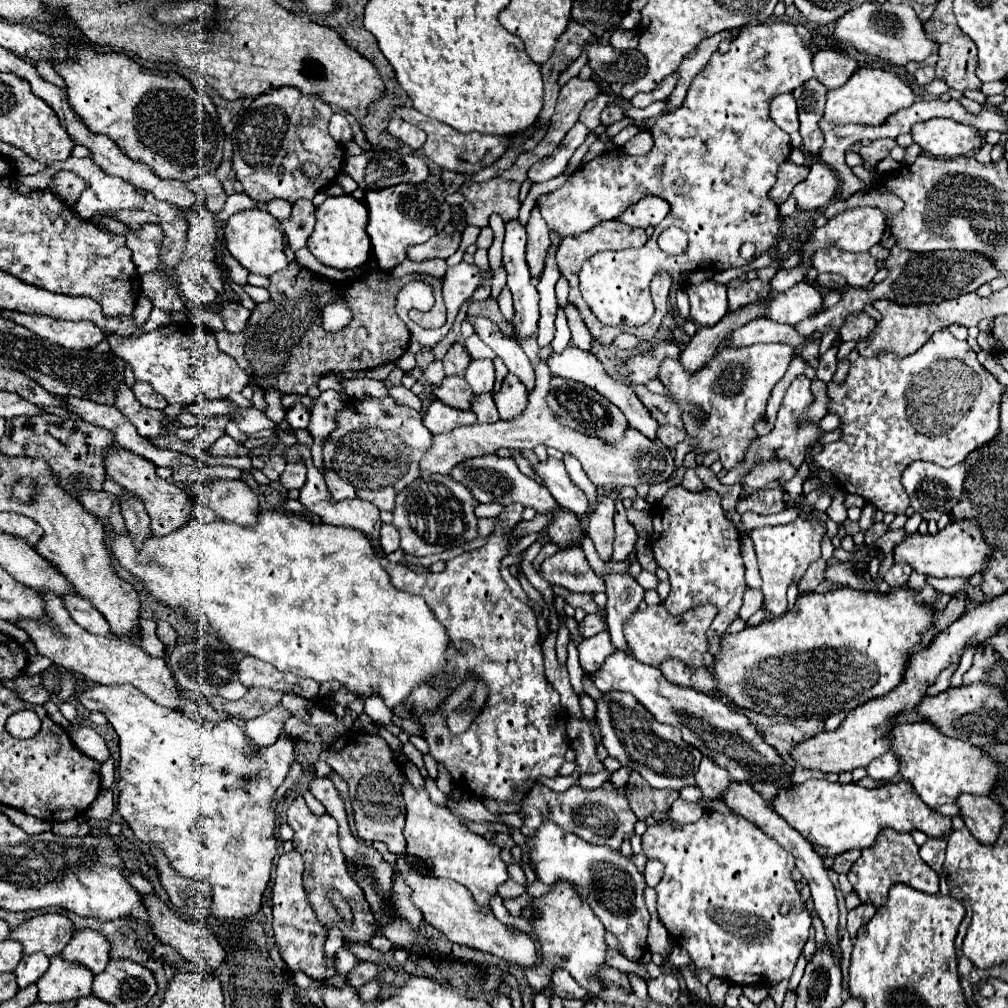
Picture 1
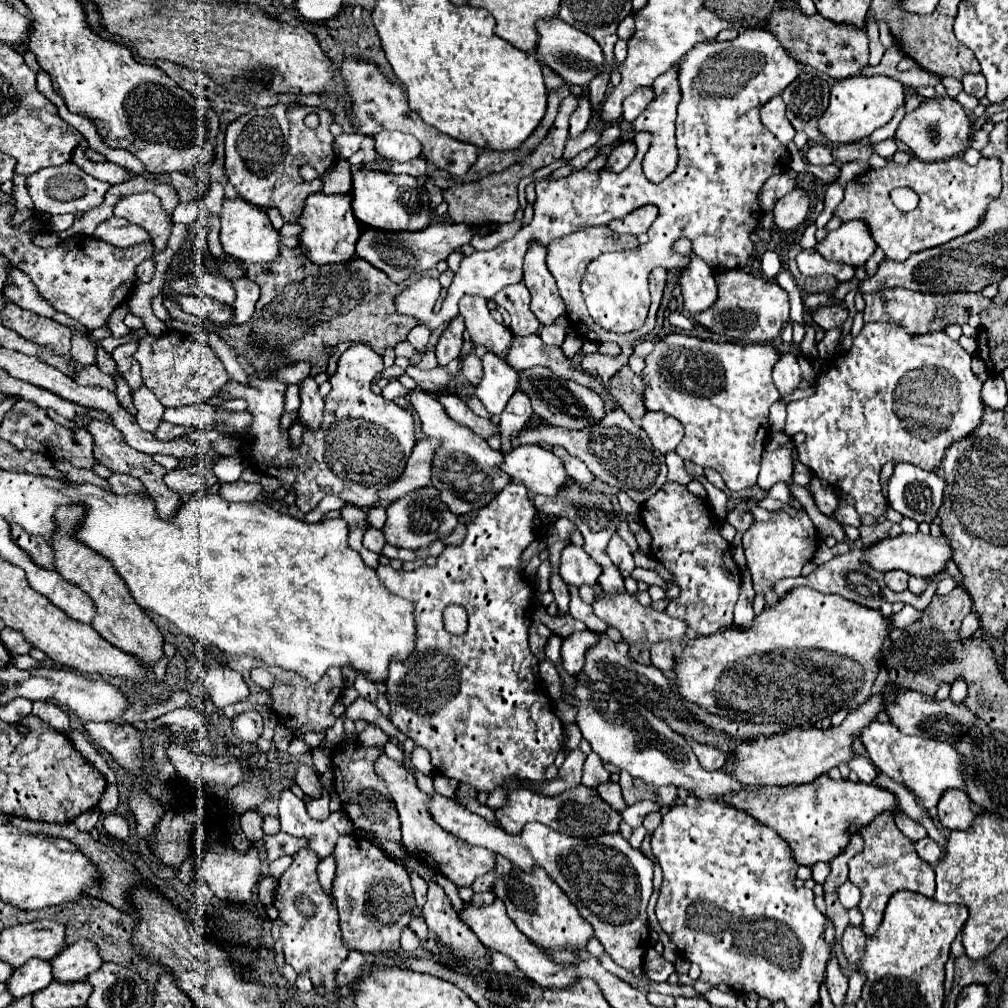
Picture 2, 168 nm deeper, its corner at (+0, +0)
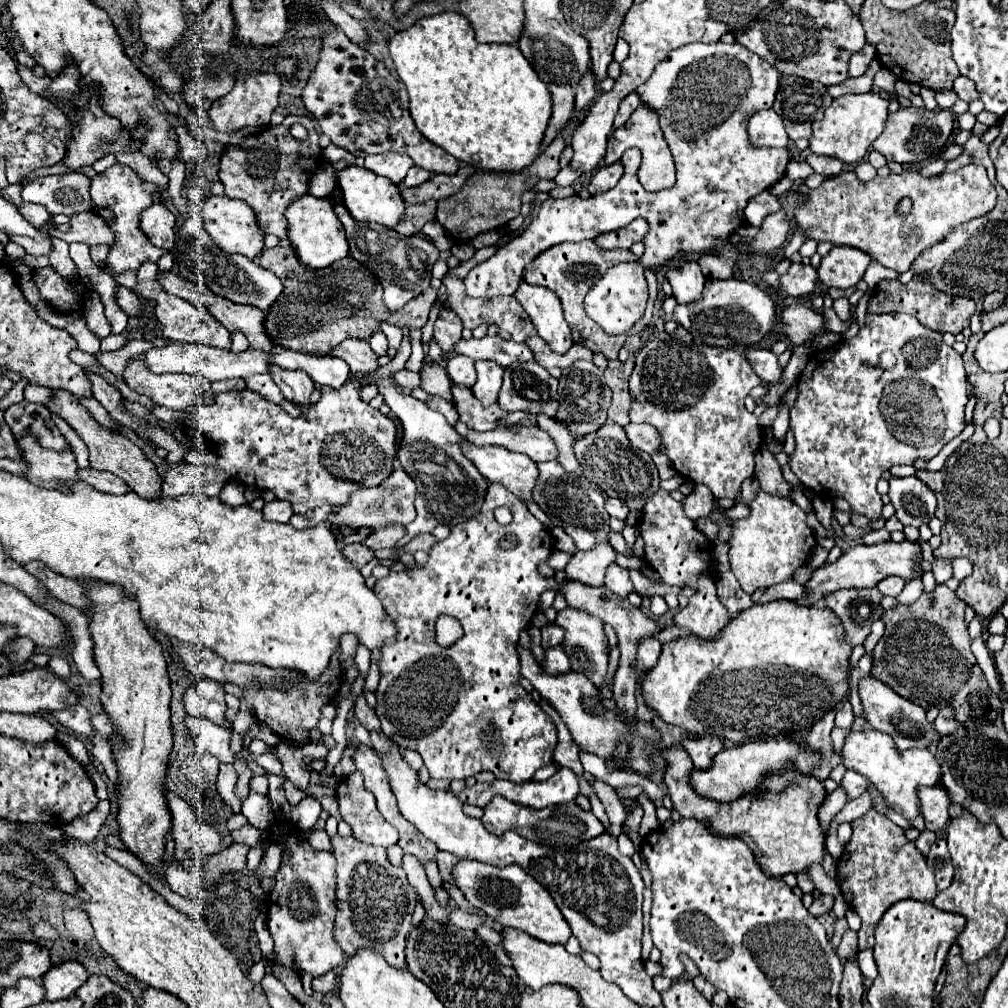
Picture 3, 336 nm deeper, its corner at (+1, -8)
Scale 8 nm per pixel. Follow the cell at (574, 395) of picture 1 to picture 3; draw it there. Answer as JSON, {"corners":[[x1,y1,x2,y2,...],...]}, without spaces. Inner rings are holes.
{"corners":[[536,362,512,364,504,368,504,384,498,394,498,404,508,412,544,412,554,416,558,408,558,380]]}

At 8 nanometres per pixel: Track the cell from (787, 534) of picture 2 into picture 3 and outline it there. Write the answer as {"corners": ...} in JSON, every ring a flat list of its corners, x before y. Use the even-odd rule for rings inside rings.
{"corners":[[760,488,752,502,742,504,750,508,750,514,746,518,732,520,728,558,732,574,740,582,742,590,752,594,758,588,768,588,790,580,792,572,808,562,808,556,816,546,816,536,806,524,806,512,780,494,768,494]]}

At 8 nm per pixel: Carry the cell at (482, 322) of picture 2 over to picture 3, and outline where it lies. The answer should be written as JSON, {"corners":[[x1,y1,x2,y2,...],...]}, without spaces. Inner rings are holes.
{"corners":[[446,272,442,278,442,284,448,290,448,298,446,298,446,306,450,306,460,318,462,324,470,330,474,330,476,326,480,326,484,320,480,318,482,312,482,300,472,300,466,290,462,288,462,278,458,278,454,272]]}

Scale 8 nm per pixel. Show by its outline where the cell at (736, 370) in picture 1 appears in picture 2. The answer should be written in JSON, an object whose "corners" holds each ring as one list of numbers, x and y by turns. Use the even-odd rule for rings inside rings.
{"corners":[[669,334,665,338,661,338,657,344,655,344,655,350,647,356,645,360,645,370,643,370,643,382,645,382,645,406,647,410,657,410,657,412,665,412,673,418,677,418,683,428,685,428,685,436,681,440,681,444,675,448,675,452,683,458,683,460,691,460,703,468,715,468,729,490,733,492,739,492,743,488,751,488,757,484,757,474,759,474,759,466,761,466,761,454,765,450,765,440,767,440,767,434,769,434,769,408,771,404,779,398,779,392,771,380,771,368,775,366,775,360,779,360,781,352,775,350,773,346,769,344,731,344,731,342,725,342,725,344,717,344,717,342,711,342,711,340,699,340,695,336,685,336,685,334]]}

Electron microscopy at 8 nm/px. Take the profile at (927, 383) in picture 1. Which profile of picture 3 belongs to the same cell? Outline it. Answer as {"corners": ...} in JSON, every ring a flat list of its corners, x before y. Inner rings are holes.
{"corners":[[866,312,866,322,864,322,864,326,858,330,858,334,854,338,844,340,836,348,832,346,832,348,826,348,822,352,814,352,810,356,806,368,800,374,798,398,796,398,794,406,790,408,790,428,794,432,794,440,796,440,796,450,790,454,790,468,806,488,814,490,814,494,820,496,820,488,822,488,824,496,828,500,844,498,844,500,850,502,850,506,858,514,866,516,868,520,878,520,882,516,882,506,884,504,882,504,880,494,876,492,876,482,880,480,882,472,890,470,894,464,914,464,916,458,924,458,924,460,934,458,954,436,958,436,964,430,964,426,966,426,964,424,966,402,968,402,968,380,966,380,962,356,942,340,940,332,934,332,934,330,926,328,924,324,918,324,918,320,914,316,910,316,910,314,902,314,902,312,896,312,896,314,872,314,872,312],[884,350,890,350,894,354,894,358,896,358,896,364,892,368,880,368,880,354]]}

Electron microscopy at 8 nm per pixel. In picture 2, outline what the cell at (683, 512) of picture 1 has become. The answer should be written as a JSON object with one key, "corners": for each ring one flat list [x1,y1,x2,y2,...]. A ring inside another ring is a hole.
{"corners":[[667,482,655,496,641,504,639,516,653,538,649,554,673,574,681,590,665,612,685,620,699,636,729,628,733,624,733,606,739,598,741,572,731,556,729,542,719,532,719,522,711,504,705,498,693,496,683,484]]}

